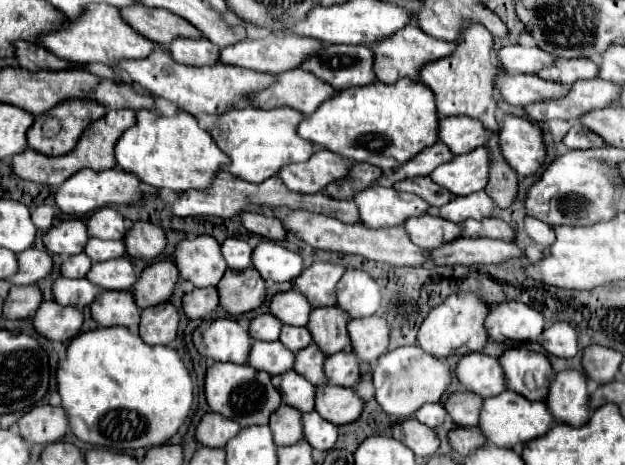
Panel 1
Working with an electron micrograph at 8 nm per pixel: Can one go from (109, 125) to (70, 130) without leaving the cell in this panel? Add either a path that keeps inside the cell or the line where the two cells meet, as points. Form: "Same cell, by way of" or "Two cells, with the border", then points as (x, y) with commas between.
Two cells, with the border (28, 146), (43, 155), (64, 155), (75, 148), (79, 137), (93, 121), (98, 121), (101, 117), (105, 116), (108, 108)

